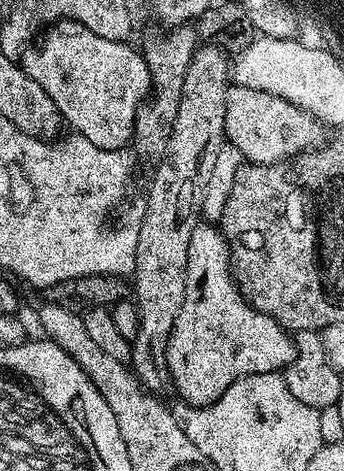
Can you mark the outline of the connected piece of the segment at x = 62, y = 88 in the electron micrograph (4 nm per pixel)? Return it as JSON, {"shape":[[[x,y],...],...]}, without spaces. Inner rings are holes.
{"shape":[[[56,21],[42,34],[38,44],[23,50],[21,64],[29,79],[37,79],[37,83],[41,83],[45,89],[45,95],[57,103],[57,111],[63,116],[64,122],[72,125],[70,128],[74,132],[89,139],[93,147],[121,149],[128,144],[126,141],[134,138],[135,113],[151,88],[149,67],[136,46],[134,49],[127,41],[101,39],[101,35],[93,35],[89,27],[76,21]]]}

